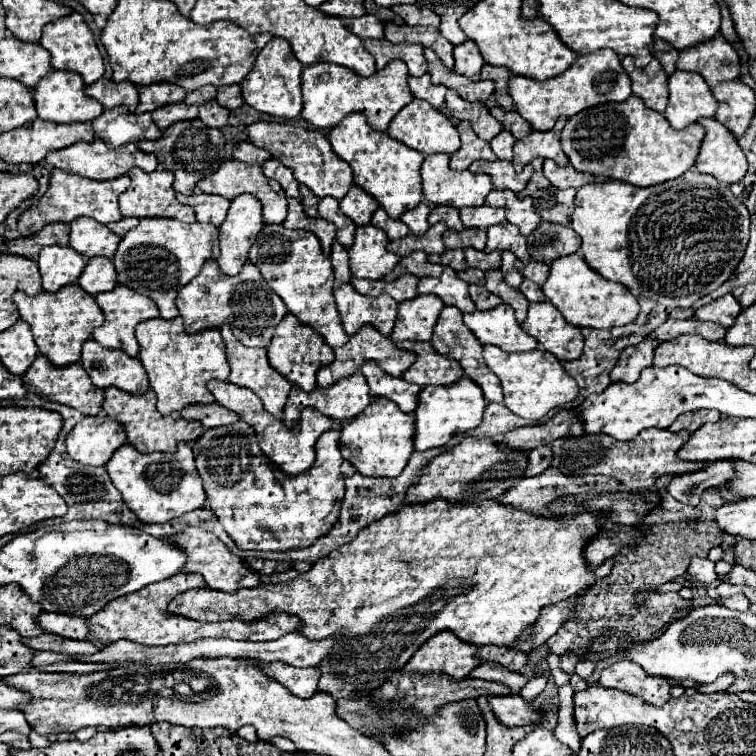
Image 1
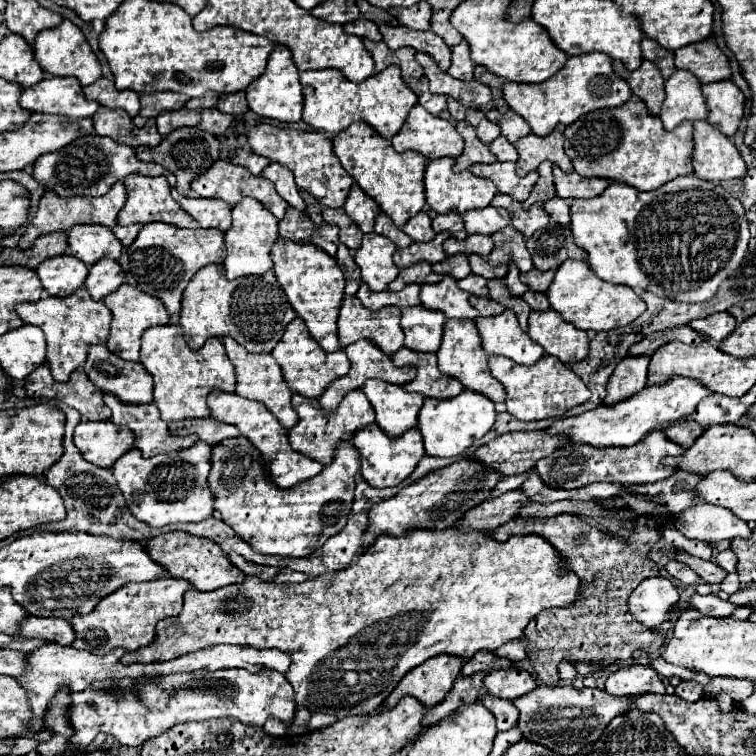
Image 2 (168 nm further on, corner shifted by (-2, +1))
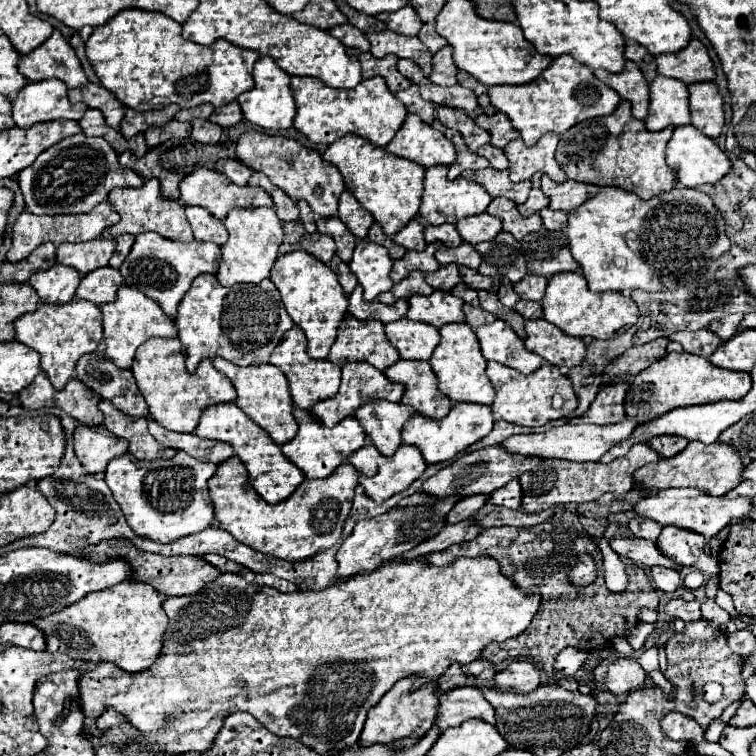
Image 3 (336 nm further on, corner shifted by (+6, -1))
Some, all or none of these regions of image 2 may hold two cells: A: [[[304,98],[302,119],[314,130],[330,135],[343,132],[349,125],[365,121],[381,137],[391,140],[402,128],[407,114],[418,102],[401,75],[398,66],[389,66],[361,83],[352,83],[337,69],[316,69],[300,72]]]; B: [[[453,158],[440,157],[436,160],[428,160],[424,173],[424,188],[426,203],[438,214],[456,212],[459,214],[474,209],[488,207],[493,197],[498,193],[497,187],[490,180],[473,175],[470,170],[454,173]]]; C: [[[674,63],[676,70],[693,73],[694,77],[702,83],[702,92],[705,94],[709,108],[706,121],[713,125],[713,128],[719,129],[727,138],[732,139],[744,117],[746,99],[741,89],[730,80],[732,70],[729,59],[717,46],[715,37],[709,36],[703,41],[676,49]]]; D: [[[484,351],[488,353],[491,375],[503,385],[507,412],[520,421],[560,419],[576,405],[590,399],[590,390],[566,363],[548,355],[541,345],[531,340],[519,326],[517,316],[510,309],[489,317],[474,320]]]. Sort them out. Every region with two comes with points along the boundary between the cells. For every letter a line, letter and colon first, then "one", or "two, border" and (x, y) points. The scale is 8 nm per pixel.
A: one
B: one
C: two, border (729, 80), (708, 82), (702, 86)
D: two, border (546, 354), (530, 364), (520, 364), (500, 354), (490, 354), (488, 356)

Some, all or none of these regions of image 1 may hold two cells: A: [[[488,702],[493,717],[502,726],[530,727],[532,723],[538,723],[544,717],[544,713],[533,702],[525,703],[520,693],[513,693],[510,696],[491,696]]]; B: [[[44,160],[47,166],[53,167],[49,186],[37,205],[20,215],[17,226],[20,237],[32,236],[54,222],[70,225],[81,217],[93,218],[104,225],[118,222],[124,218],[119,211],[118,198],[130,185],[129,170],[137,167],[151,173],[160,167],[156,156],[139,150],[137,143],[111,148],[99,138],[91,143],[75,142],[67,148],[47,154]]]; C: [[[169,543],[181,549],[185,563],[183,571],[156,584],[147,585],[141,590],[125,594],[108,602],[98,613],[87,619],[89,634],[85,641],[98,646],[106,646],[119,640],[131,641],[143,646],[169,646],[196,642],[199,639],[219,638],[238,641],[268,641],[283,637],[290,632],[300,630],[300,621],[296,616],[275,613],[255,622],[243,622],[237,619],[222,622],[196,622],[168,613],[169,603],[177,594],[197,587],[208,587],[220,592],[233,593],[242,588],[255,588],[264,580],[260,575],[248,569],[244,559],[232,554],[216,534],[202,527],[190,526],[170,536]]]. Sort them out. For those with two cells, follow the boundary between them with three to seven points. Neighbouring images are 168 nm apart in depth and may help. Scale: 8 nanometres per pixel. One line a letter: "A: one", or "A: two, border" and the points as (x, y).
A: one
B: two, border (53, 169), (63, 169), (68, 173), (96, 180), (112, 179), (123, 174), (127, 175)
C: two, border (181, 571), (198, 573), (206, 586)

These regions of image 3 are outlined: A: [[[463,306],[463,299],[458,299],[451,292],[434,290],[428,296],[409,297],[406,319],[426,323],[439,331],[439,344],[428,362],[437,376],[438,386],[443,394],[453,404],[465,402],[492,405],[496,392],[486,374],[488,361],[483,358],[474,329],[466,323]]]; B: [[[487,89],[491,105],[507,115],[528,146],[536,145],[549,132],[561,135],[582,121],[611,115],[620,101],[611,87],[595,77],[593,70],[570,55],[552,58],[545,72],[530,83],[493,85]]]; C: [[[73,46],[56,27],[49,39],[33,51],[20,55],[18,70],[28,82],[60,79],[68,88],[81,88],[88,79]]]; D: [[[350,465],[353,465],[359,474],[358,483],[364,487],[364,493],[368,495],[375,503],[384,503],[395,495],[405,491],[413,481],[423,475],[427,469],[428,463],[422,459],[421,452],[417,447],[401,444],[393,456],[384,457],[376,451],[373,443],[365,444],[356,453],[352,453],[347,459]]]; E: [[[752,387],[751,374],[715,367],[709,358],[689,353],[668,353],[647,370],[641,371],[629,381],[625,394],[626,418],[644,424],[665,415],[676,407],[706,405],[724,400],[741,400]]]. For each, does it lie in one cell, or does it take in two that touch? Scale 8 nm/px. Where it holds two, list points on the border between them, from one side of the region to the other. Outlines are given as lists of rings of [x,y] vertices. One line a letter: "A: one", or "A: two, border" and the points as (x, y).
A: two, border (465, 322), (451, 322), (437, 329)
B: one
C: one
D: one
E: one

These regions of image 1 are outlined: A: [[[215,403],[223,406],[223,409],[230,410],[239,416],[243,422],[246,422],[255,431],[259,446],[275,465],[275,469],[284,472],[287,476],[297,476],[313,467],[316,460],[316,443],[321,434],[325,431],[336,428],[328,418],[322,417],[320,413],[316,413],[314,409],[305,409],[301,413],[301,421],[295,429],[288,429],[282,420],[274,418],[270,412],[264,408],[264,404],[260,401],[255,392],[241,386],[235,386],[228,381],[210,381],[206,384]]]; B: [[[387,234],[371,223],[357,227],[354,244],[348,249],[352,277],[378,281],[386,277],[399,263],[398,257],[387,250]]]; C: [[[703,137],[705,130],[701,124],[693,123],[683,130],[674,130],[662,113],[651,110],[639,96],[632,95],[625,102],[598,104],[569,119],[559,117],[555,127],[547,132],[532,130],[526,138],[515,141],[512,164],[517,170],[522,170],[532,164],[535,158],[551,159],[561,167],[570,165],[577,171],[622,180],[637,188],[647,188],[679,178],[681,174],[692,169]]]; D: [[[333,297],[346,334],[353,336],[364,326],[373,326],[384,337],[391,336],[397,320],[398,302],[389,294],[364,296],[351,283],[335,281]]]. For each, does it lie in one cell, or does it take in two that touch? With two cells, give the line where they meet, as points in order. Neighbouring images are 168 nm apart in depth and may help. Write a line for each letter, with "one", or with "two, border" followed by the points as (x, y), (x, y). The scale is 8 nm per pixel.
A: one
B: one
C: two, border (567, 119), (559, 134), (559, 140), (568, 164)
D: one

